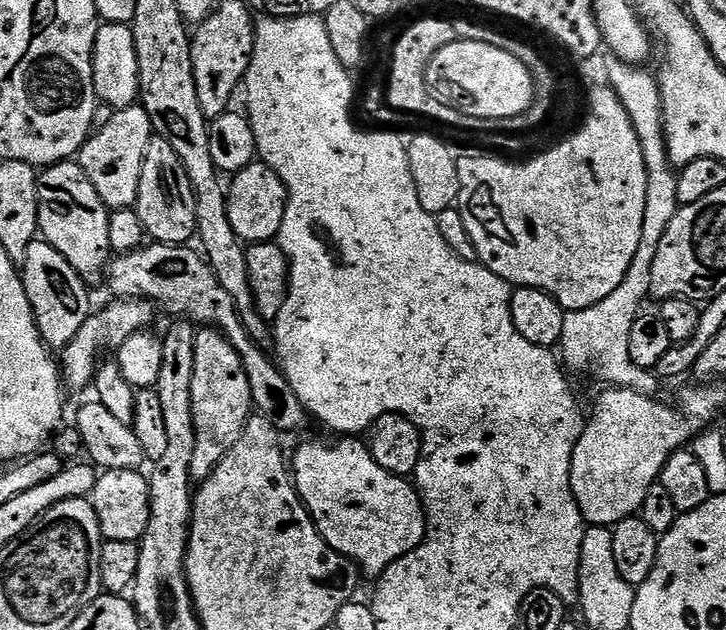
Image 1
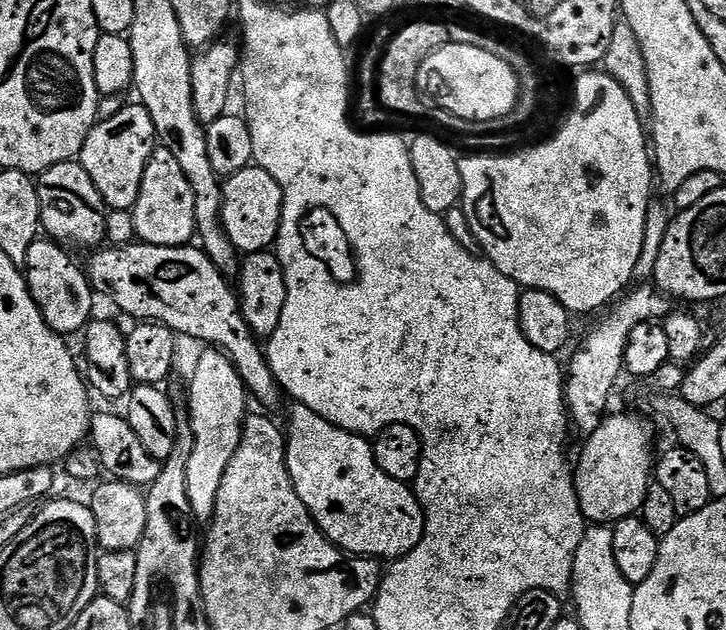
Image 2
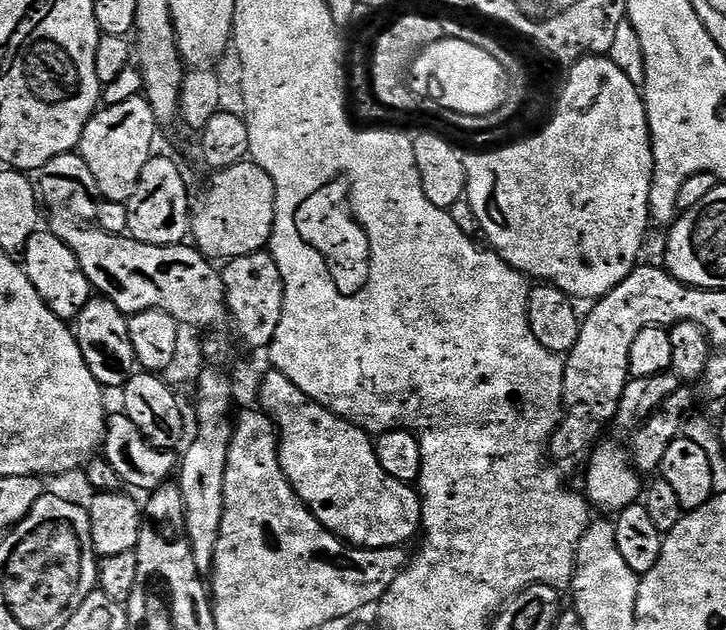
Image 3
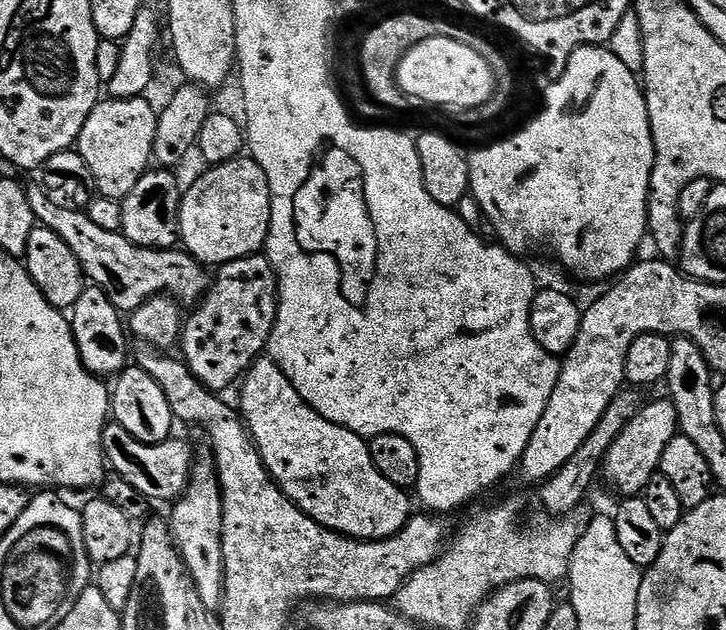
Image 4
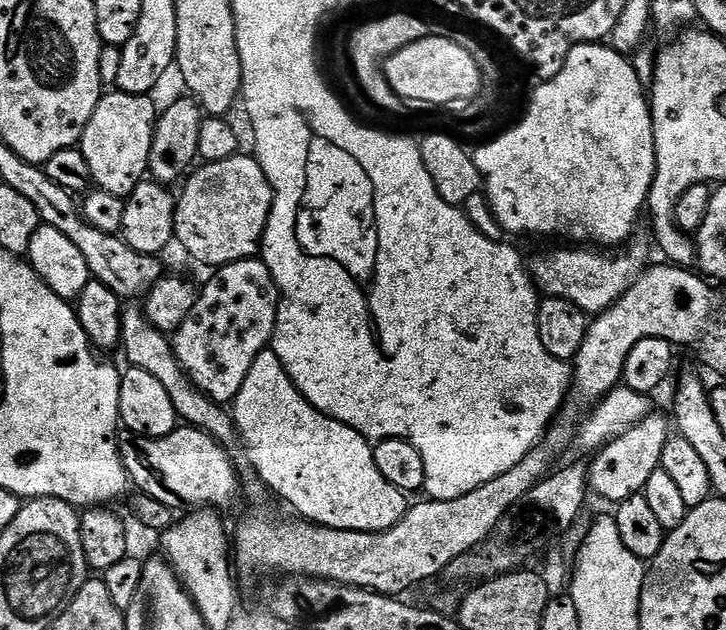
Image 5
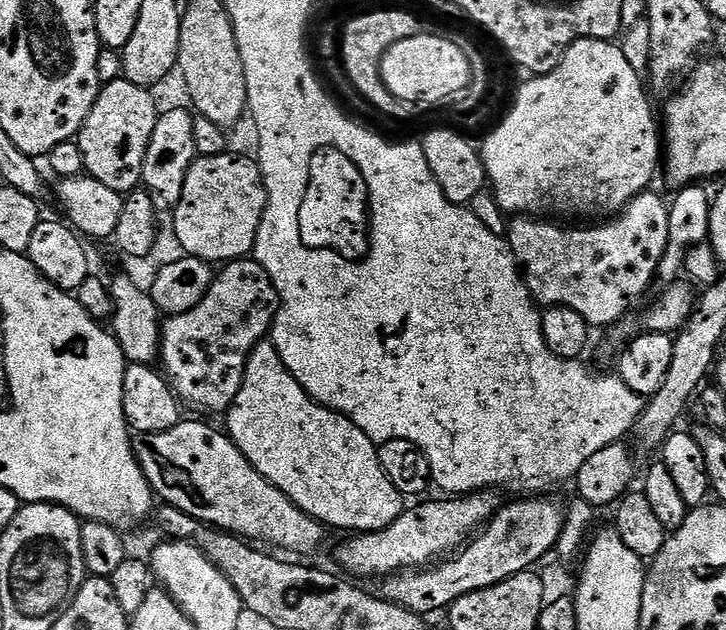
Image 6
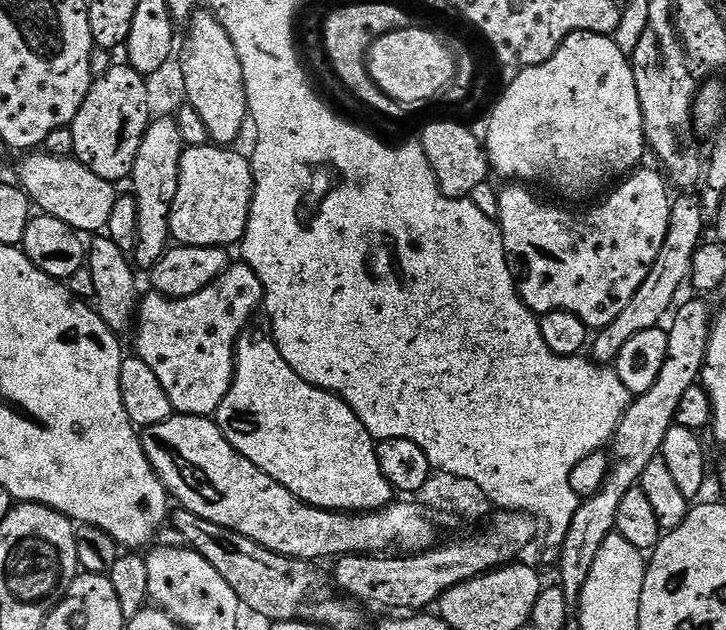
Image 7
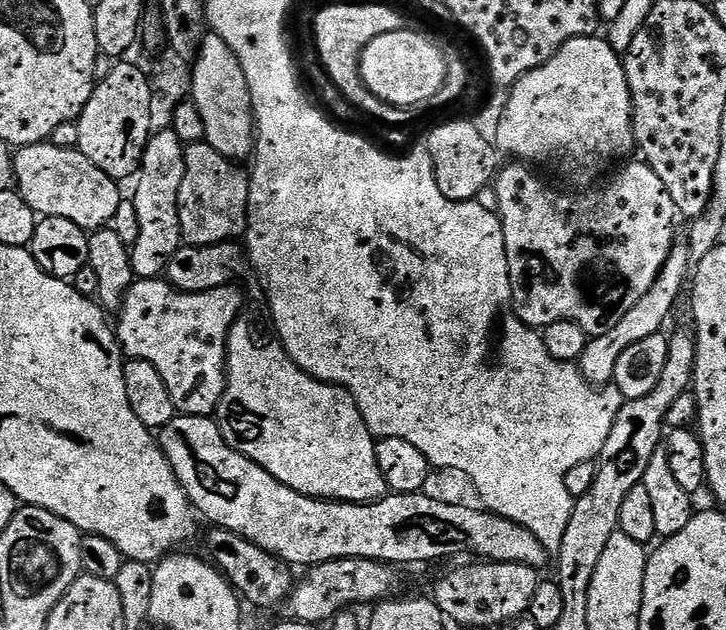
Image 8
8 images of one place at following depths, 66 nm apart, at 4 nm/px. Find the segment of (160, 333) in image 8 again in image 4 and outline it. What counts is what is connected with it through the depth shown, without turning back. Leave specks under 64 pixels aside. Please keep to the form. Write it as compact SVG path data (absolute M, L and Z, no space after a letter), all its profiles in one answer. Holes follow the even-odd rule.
M264 254L238 258L229 264L219 265L215 272L208 291L195 305L194 311L196 313L185 319L178 348L179 351L184 351L182 353L184 363L201 380L204 387L220 394L223 393L223 388L230 387L232 383L235 385L247 373L248 369L261 359L262 353L267 349L268 339L276 321L278 285L272 263Z

